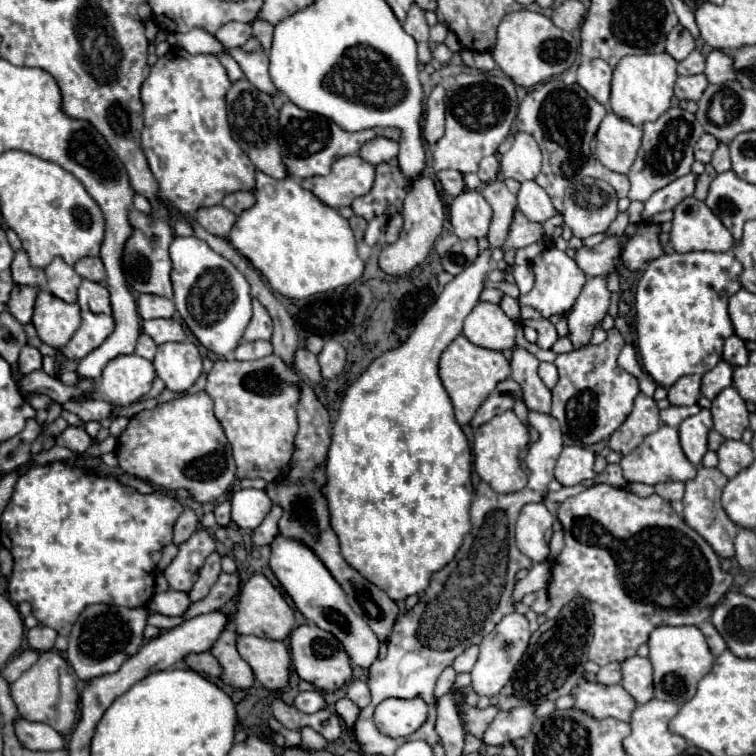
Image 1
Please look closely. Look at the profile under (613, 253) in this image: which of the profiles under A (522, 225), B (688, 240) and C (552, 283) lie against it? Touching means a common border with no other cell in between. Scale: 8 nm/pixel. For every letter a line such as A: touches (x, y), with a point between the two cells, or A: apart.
A: apart
B: apart
C: touches (580, 268)

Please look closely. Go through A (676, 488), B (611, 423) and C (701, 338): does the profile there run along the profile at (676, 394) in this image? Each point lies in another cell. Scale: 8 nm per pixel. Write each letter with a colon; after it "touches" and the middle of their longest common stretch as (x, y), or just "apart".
A: apart
B: apart
C: touches (684, 375)

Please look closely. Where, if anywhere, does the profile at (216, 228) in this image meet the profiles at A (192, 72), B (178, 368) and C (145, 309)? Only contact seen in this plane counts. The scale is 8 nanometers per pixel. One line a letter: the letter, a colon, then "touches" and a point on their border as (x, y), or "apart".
A: touches (206, 206)
B: apart
C: apart

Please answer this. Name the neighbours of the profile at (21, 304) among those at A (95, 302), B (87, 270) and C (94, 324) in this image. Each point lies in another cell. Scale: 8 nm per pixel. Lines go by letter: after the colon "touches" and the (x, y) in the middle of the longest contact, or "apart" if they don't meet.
A: apart
B: apart
C: apart

